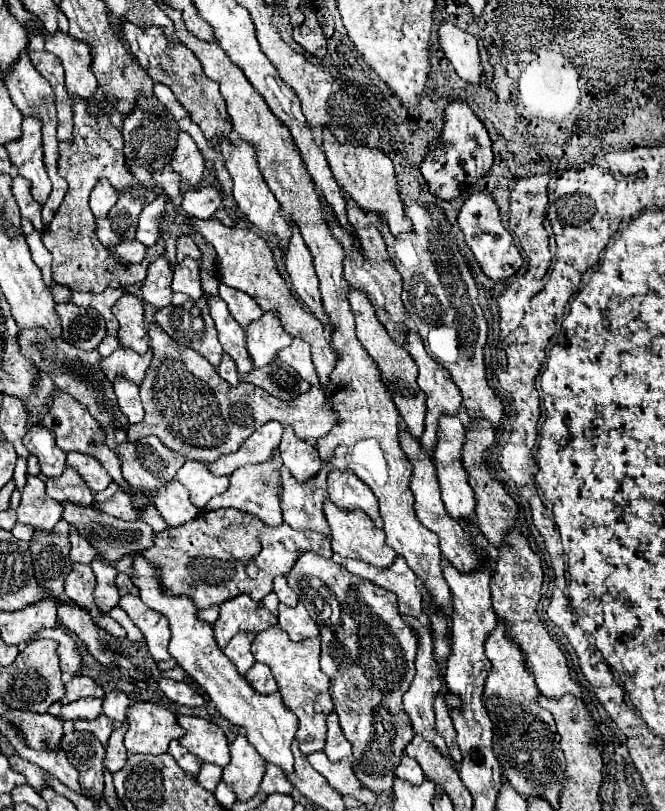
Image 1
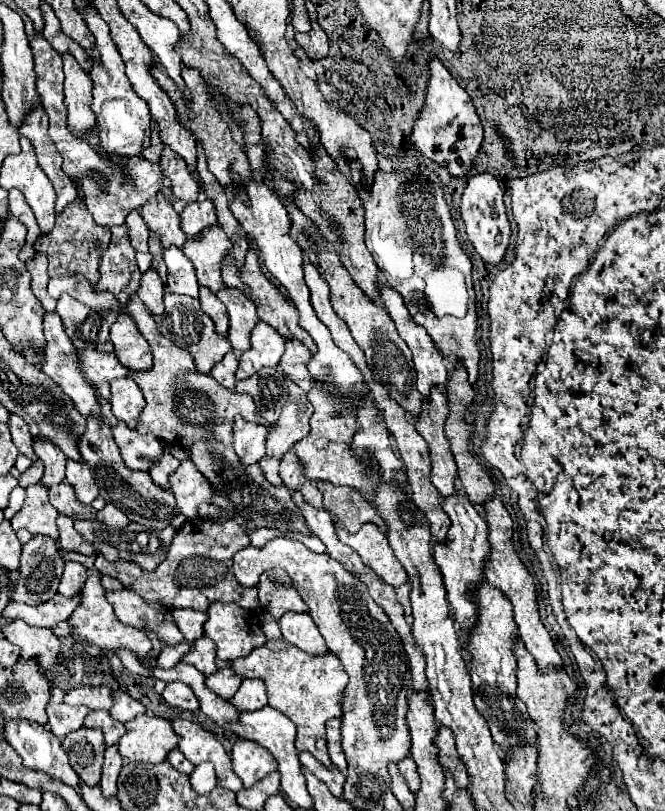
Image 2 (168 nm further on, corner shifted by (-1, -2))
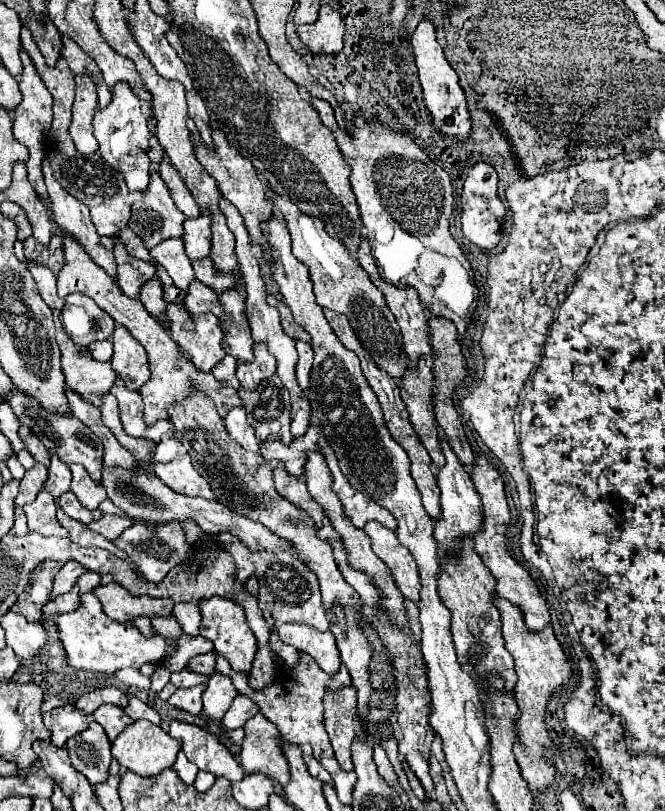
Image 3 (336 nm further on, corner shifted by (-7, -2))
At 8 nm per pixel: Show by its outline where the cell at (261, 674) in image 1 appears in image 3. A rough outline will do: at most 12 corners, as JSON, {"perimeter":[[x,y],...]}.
{"perimeter":[[237,695],[223,717],[227,729],[243,727],[259,713],[247,697]]}

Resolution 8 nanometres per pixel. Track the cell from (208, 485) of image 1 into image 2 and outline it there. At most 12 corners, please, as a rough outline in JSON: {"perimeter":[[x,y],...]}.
{"perimeter":[[191,461],[169,477],[179,511],[197,517],[211,485]]}

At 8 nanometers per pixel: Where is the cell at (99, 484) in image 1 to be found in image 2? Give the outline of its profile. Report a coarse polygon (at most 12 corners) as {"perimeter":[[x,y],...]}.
{"perimeter":[[67,461],[65,481],[81,503],[97,499],[97,485],[87,463]]}

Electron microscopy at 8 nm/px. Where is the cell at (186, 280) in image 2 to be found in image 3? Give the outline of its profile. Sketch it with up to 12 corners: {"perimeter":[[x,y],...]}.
{"perimeter":[[167,239],[151,249],[151,257],[167,269],[181,291],[195,273],[183,239]]}

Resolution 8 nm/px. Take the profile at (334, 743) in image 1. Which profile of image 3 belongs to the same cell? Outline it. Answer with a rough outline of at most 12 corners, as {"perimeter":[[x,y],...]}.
{"perimeter":[[357,693],[325,695],[325,729],[341,769],[351,771]]}

